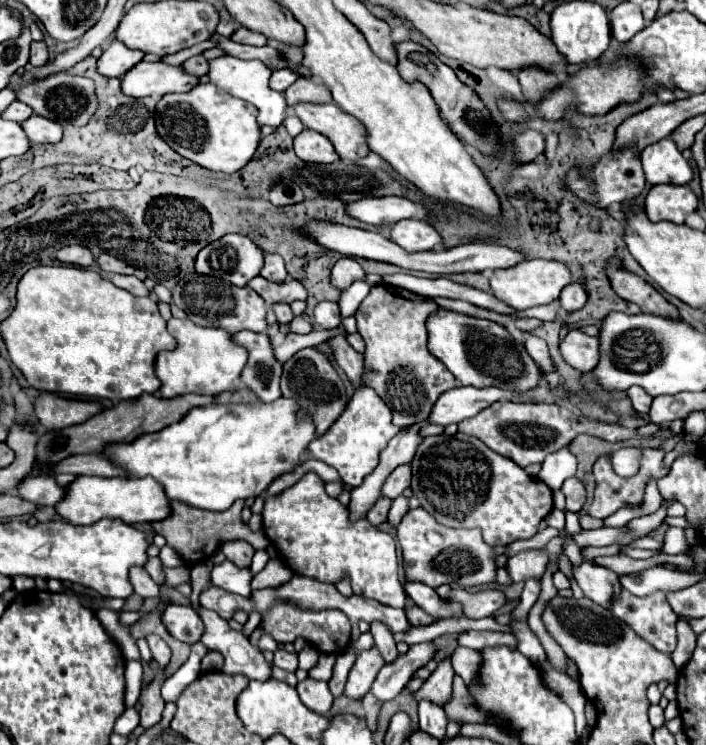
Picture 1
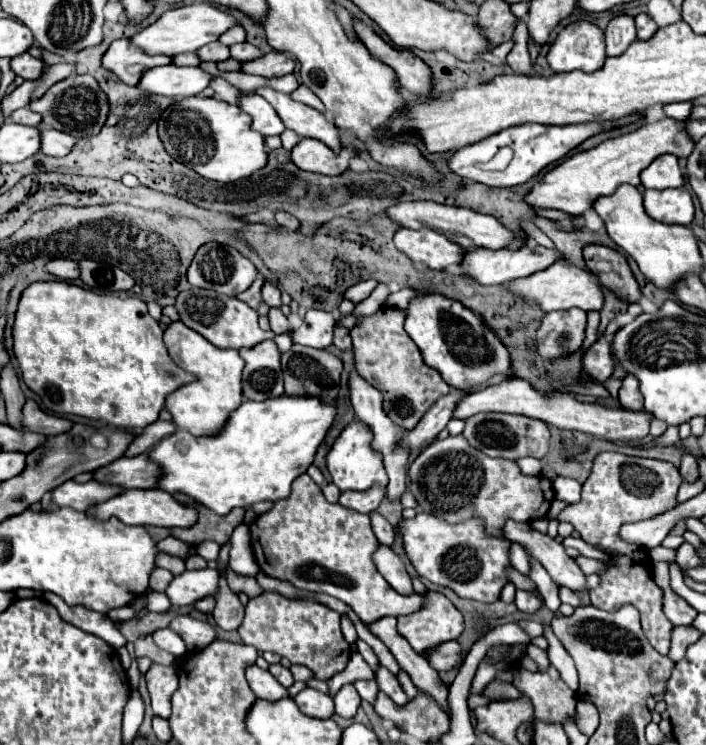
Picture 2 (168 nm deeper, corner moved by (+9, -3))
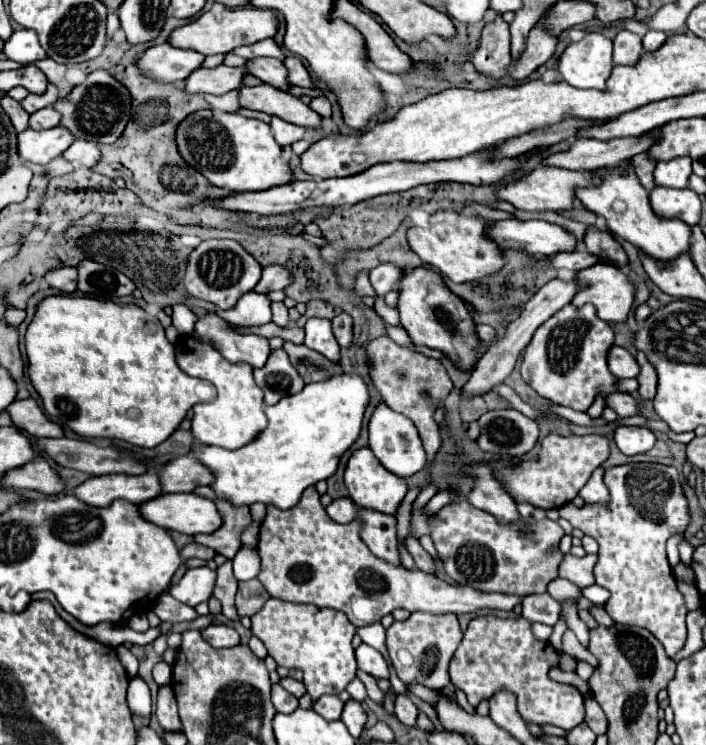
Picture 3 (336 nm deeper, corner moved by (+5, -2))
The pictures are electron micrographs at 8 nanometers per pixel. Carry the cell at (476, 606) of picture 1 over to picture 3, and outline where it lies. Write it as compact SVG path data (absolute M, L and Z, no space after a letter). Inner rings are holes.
M412 612L408 620L394 622L386 630L386 650L392 668L396 670L398 678L408 684L422 684L430 690L442 692L450 684L448 664L454 656L458 644L462 642L462 630L458 618L454 614L426 614L426 612ZM402 652L410 658L404 662Z

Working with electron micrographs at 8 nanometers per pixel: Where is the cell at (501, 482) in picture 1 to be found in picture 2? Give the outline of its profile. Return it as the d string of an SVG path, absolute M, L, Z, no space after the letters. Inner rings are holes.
M462 435L436 439L428 445L410 463L408 477L408 491L412 491L422 513L438 515L446 523L462 523L478 517L484 521L484 531L492 537L504 537L502 527L508 519L528 523L546 517L554 499L552 483L546 477L526 477L520 473L516 461L492 459L470 447Z

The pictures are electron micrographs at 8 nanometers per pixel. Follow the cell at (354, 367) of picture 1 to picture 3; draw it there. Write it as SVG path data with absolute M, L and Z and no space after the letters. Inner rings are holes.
M368 426L370 450L394 474L408 478L426 466L416 426Z

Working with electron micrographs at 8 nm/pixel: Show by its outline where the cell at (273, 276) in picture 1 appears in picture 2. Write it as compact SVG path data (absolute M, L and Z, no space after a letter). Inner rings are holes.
M270 279L262 285L262 297L270 307L280 307L280 287L278 283L270 283Z

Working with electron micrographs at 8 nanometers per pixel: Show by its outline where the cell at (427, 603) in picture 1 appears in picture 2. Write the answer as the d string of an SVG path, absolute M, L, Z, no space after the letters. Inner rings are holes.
M380 545L380 549L374 553L374 563L378 567L378 571L382 573L382 577L390 583L390 587L400 593L400 595L412 595L412 581L410 575L404 569L404 561L392 553L390 547Z

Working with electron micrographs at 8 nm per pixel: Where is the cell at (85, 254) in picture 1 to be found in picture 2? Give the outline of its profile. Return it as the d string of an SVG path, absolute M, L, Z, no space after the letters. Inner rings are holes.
M64 257L48 261L46 269L48 269L52 275L60 277L62 281L72 281L72 279L78 279L78 277L80 277L80 267L78 267L78 263L72 261L72 259L64 259Z

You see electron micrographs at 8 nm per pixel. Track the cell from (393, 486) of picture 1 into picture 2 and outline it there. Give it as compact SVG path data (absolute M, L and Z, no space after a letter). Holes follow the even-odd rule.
M372 487L370 491L344 491L338 503L360 513L370 513L378 509L378 505L384 499L384 493L386 493L384 487Z

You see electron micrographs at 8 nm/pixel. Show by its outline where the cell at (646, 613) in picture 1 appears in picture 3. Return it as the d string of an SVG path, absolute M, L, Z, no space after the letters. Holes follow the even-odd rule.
M624 464L608 468L604 482L610 490L610 506L586 504L578 508L566 504L558 512L574 528L596 538L600 544L594 576L596 584L612 594L604 610L618 624L638 626L654 634L672 658L686 642L688 612L666 558L668 538L684 534L690 524L688 500L678 470L662 464Z

